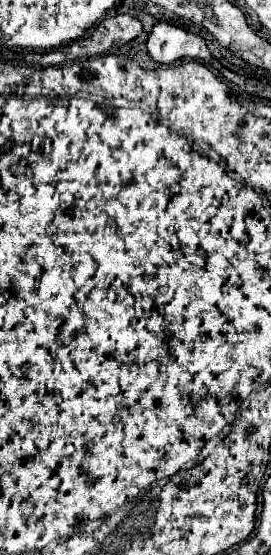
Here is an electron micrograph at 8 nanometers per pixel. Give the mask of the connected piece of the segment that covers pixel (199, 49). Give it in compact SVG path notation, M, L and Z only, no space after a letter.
M164 22L154 24L154 28L152 28L152 32L148 34L148 40L146 40L148 54L158 62L170 64L170 62L174 62L178 58L188 56L188 58L206 62L206 64L218 68L224 74L224 68L220 66L220 62L210 60L210 52L204 46L206 44L204 44L202 36L198 36L194 32L186 32L184 28L178 28L178 26L164 24Z

